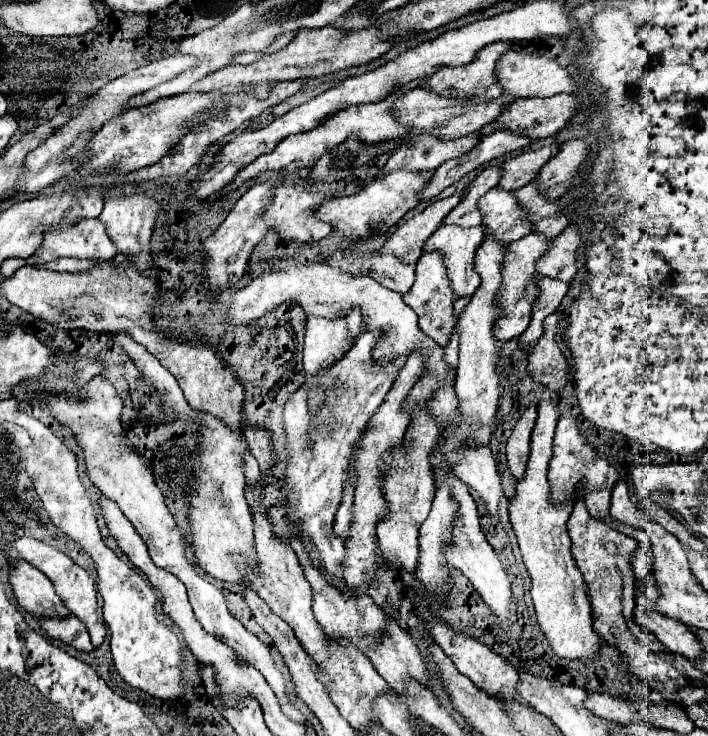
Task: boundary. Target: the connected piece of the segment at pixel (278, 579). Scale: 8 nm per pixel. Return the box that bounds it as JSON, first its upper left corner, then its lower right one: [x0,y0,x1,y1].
[248,510,330,666]

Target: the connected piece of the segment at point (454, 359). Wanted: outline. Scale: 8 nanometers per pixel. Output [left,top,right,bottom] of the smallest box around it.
[444,328,460,372]

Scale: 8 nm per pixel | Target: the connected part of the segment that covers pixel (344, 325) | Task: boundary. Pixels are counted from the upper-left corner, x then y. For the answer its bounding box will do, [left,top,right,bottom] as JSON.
[304,308,362,374]

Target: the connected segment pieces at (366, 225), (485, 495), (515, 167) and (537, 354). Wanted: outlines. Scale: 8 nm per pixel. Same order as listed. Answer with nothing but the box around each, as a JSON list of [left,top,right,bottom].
[[320,168,432,240],[448,448,504,516],[498,144,560,190],[528,314,568,390]]

